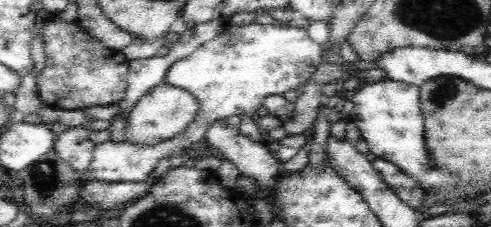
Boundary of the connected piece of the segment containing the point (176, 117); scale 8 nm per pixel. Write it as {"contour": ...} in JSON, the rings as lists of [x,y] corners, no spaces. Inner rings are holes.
{"contour":[[[162,82],[162,84],[151,88],[129,110],[125,118],[123,142],[136,146],[156,146],[166,140],[172,140],[192,122],[198,110],[199,104],[191,92],[186,92],[182,88],[174,88],[171,84]]]}

